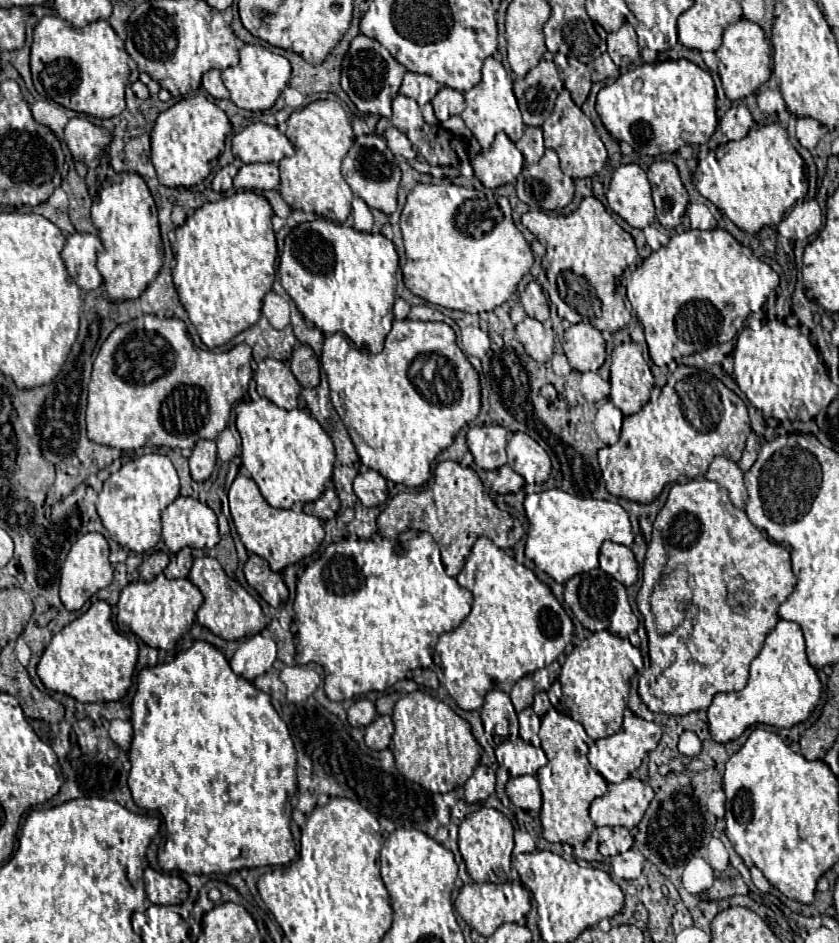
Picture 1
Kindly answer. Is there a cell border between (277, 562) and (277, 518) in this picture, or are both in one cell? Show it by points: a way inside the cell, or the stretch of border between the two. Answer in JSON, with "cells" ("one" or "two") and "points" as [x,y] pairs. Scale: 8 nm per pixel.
{"cells":"one","points":[[272,543]]}

